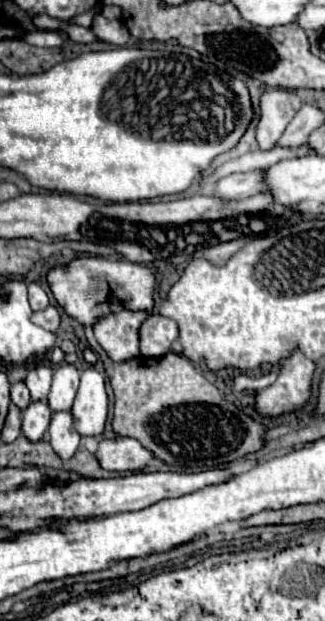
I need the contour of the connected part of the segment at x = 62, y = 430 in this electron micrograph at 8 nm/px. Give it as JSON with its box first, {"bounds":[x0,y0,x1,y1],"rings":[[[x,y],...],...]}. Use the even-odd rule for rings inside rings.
{"bounds":[49,411,81,459],"rings":[[[57,411],[53,413],[51,425],[49,425],[49,437],[51,447],[61,459],[71,459],[73,453],[79,447],[81,435],[73,429],[73,415],[71,411]]]}

